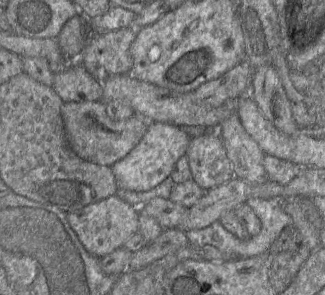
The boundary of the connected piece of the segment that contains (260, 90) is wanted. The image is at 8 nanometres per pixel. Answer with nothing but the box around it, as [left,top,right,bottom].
[249,64,299,136]

